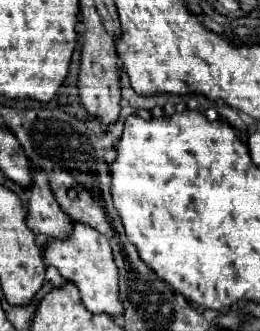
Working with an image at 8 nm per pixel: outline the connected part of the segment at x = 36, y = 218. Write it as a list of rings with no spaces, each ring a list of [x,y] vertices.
[[[34,169],[34,185],[28,189],[28,227],[36,233],[44,233],[48,237],[68,237],[72,231],[74,219],[70,215],[64,215],[60,211],[60,205],[56,203],[48,175],[40,169]]]

